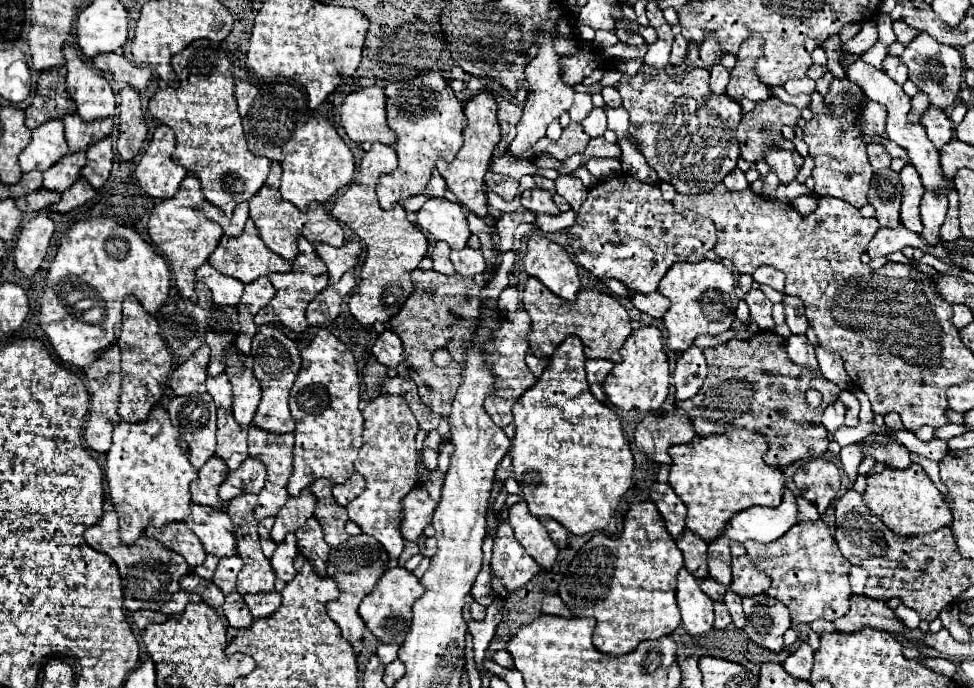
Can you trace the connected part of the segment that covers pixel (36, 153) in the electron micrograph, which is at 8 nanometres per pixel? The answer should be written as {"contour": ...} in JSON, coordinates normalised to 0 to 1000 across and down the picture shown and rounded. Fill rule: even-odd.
{"contour":[[[52,173],[40,185],[34,188],[32,208],[26,214],[26,219],[20,225],[22,249],[46,249],[54,237],[59,237],[69,222],[69,205],[67,205],[67,185],[63,173]]]}

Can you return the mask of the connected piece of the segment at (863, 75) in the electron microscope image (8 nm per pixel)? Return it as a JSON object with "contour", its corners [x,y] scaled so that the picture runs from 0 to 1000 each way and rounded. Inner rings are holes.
{"contour":[[[859,71],[859,80],[861,80],[861,92],[868,97],[870,112],[872,112],[876,121],[880,121],[892,144],[896,144],[896,147],[909,153],[909,158],[911,158],[911,188],[909,188],[911,202],[919,205],[921,211],[925,211],[925,214],[929,214],[929,217],[933,219],[935,237],[937,237],[939,246],[944,249],[946,263],[948,263],[948,272],[950,272],[952,278],[960,281],[960,283],[974,283],[978,272],[976,272],[976,260],[972,260],[970,251],[968,251],[966,225],[964,225],[964,219],[958,214],[958,208],[954,205],[954,199],[952,199],[952,193],[950,193],[950,185],[948,185],[946,179],[935,179],[935,176],[931,173],[931,164],[933,164],[935,153],[933,153],[933,141],[929,138],[929,132],[925,129],[925,124],[921,124],[917,115],[913,115],[907,103],[900,103],[896,94],[890,94],[884,83],[880,83],[876,92],[868,94],[868,86],[876,83],[876,80],[874,80],[872,74],[868,74],[868,71]]]}

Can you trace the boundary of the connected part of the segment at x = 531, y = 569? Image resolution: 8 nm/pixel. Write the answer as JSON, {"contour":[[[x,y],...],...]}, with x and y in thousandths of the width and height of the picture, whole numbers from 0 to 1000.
{"contour":[[[514,757],[508,781],[502,833],[504,842],[514,842],[521,862],[529,862],[539,853],[539,847],[543,847],[553,830],[555,824],[549,818],[549,813],[541,807],[539,798],[531,789],[525,763],[521,757]]]}

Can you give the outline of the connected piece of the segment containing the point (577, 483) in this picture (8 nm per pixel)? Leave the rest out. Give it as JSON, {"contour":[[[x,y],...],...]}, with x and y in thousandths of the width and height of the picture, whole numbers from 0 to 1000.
{"contour":[[[582,490],[568,513],[564,533],[551,557],[535,574],[527,592],[529,635],[525,647],[525,667],[529,696],[535,719],[549,751],[572,754],[588,778],[607,772],[631,775],[631,740],[640,717],[648,708],[650,661],[640,635],[636,606],[627,592],[613,583],[601,548],[601,513],[594,490]]]}

